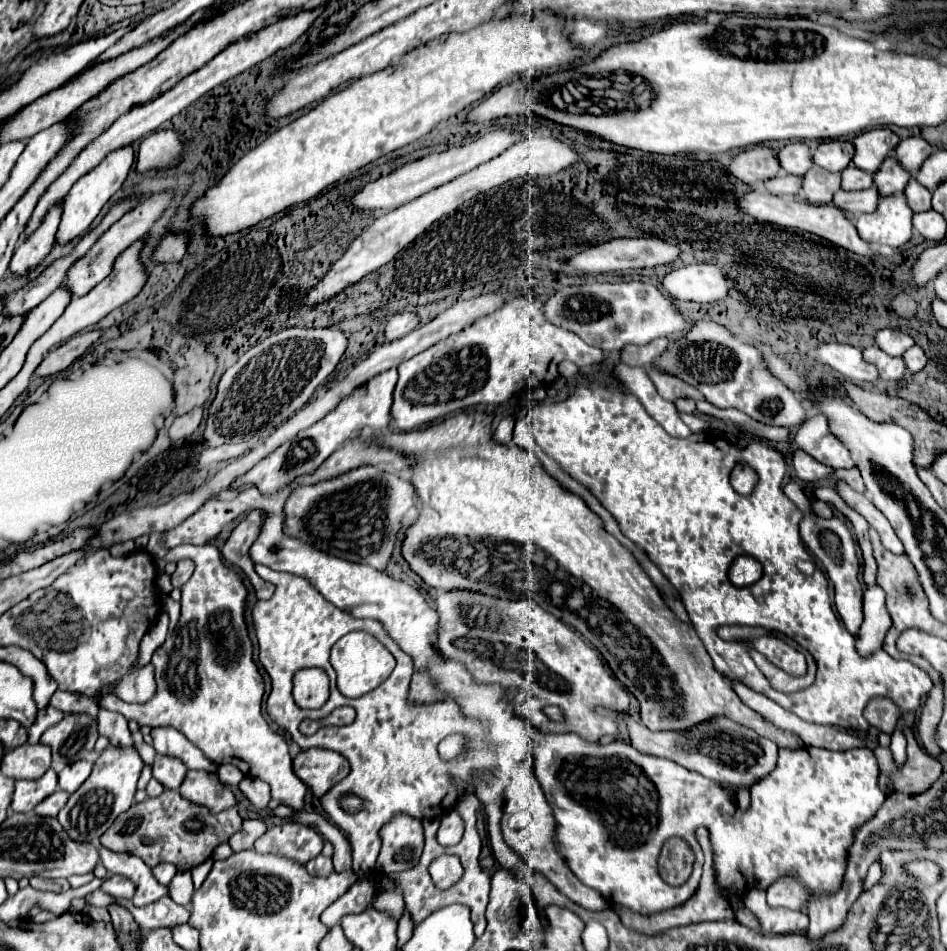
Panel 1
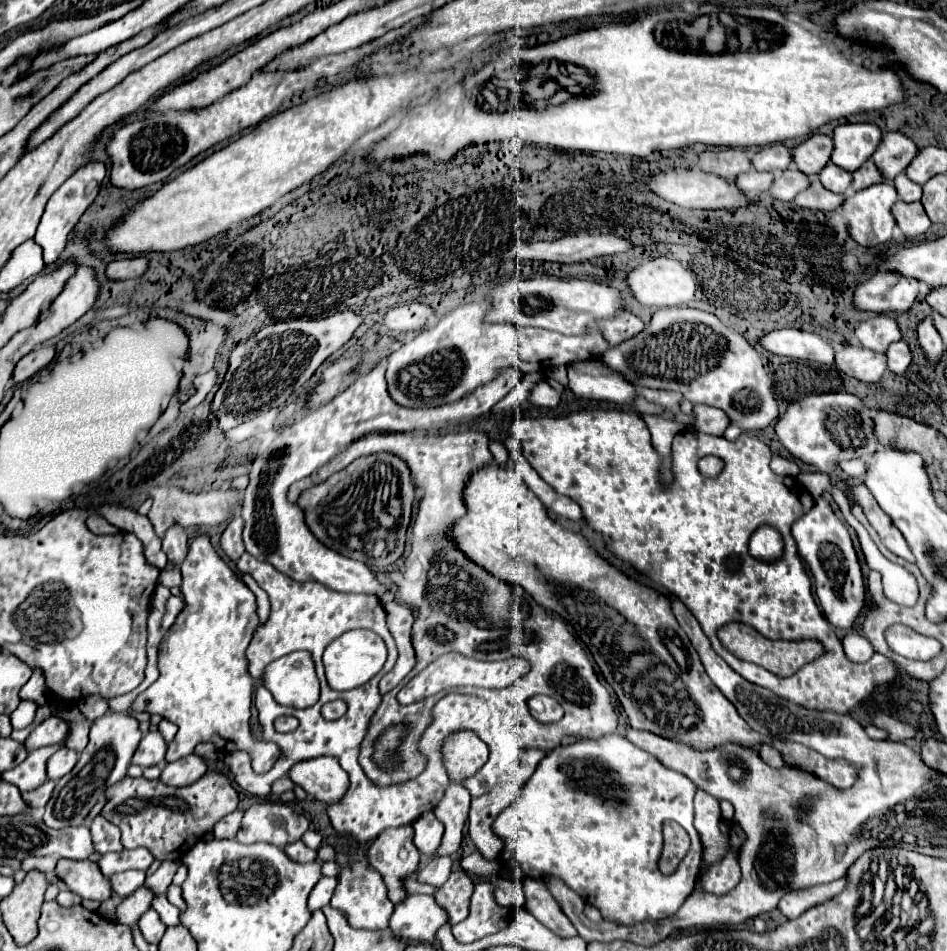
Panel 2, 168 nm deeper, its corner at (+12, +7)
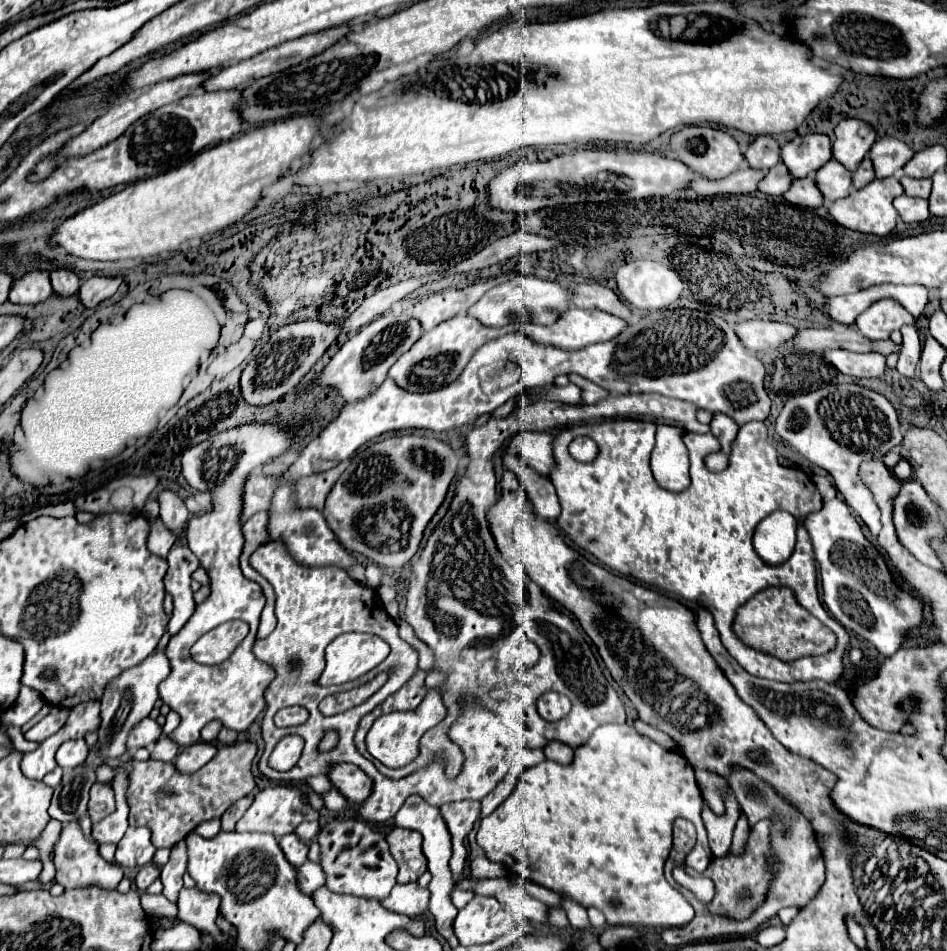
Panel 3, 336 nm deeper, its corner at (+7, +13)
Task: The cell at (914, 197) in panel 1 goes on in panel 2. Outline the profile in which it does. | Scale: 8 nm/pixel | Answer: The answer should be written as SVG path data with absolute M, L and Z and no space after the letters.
M900 173L896 179L894 179L894 185L896 185L896 191L898 191L898 197L906 203L912 203L912 201L920 201L922 197L922 187L912 183L906 173Z

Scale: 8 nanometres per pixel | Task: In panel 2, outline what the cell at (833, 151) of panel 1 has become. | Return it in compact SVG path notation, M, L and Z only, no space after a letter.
M814 135L796 147L792 151L792 157L800 171L804 171L806 175L816 175L830 161L832 149L834 149L832 137Z

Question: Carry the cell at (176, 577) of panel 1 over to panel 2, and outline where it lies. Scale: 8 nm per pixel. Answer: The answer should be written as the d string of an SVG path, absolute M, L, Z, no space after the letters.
M172 527L162 539L162 551L168 555L168 561L178 569L188 555L188 537L182 527Z

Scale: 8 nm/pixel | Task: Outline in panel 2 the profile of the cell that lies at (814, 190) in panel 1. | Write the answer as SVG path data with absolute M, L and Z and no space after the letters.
M790 165L786 171L776 173L776 179L770 187L770 193L774 199L794 201L800 191L810 187L810 183L812 183L812 179L808 175L804 175L796 165Z

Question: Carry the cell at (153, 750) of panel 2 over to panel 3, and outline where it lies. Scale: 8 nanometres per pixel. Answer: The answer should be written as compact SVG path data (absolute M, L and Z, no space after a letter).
M145 717L145 719L141 719L141 721L129 731L127 747L131 747L131 749L151 747L151 745L161 737L161 733L163 733L161 727L159 727L153 719Z

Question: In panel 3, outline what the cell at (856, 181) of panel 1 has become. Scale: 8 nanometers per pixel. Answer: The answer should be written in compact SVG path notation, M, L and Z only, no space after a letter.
M837 159L827 161L815 175L815 183L825 199L825 203L833 203L843 199L851 191L851 173Z

